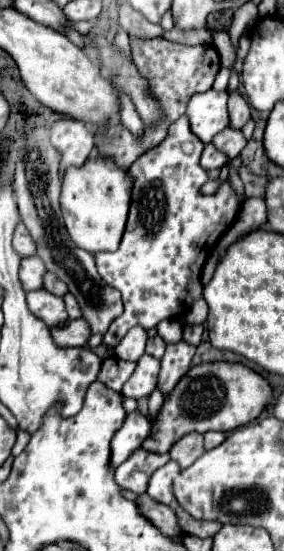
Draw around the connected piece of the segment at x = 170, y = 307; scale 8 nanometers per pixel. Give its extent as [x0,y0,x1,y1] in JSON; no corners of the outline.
[95,116,239,348]

